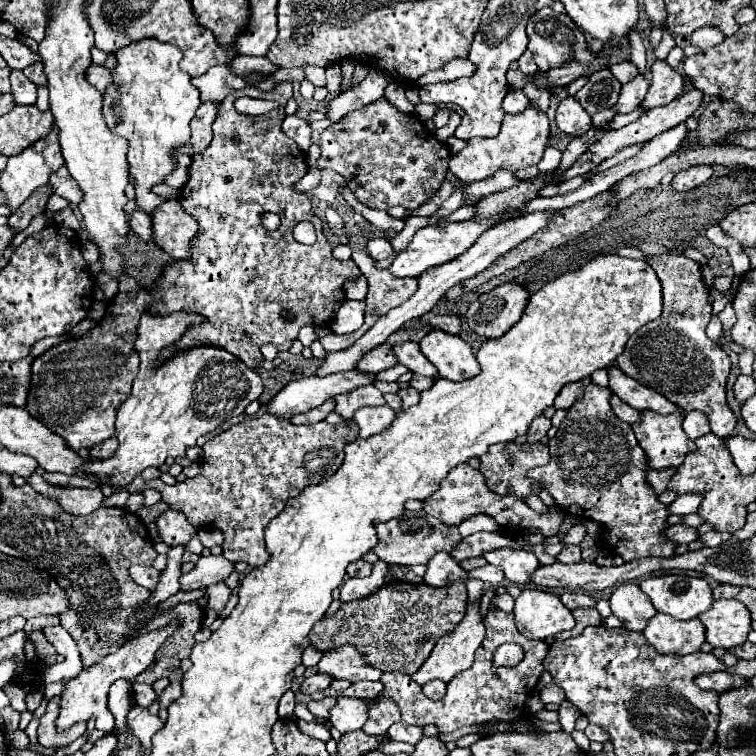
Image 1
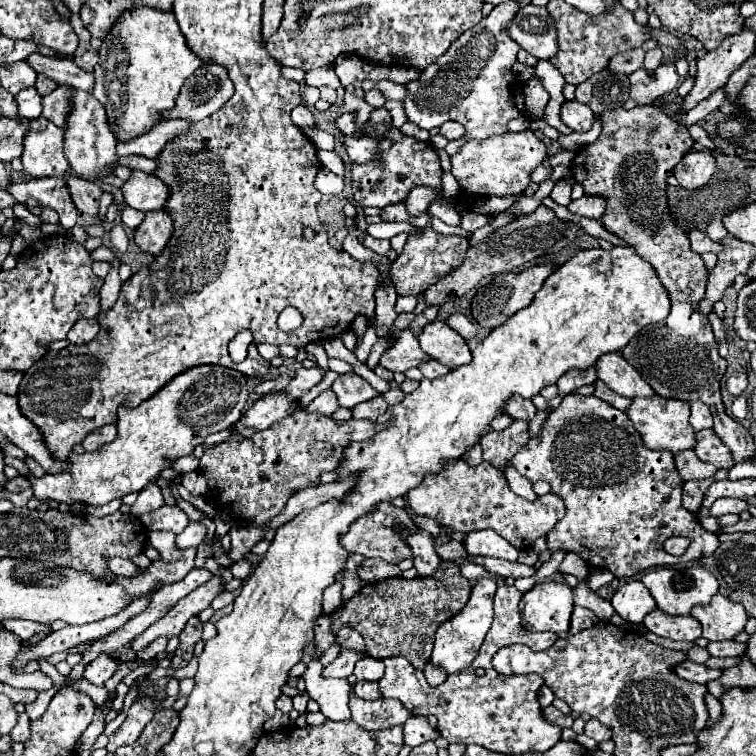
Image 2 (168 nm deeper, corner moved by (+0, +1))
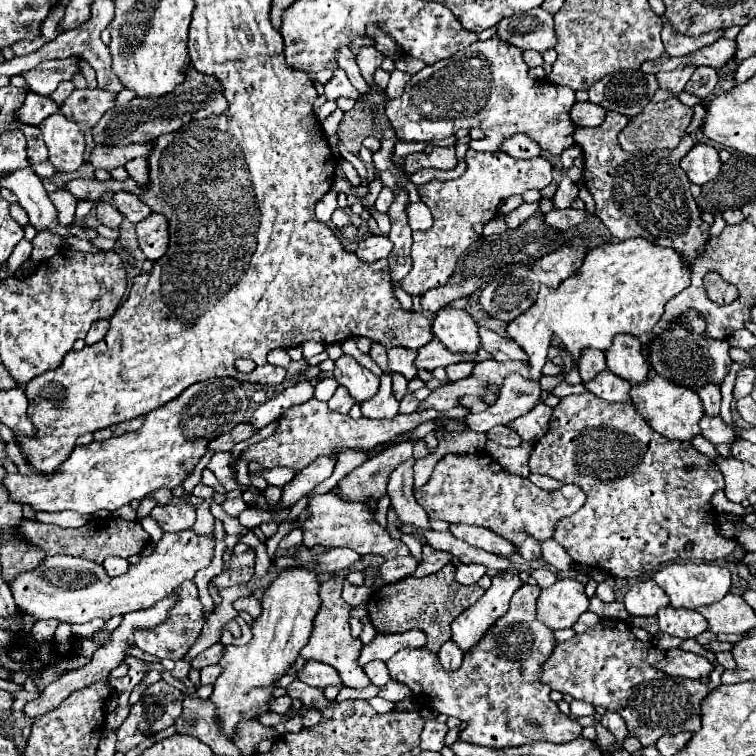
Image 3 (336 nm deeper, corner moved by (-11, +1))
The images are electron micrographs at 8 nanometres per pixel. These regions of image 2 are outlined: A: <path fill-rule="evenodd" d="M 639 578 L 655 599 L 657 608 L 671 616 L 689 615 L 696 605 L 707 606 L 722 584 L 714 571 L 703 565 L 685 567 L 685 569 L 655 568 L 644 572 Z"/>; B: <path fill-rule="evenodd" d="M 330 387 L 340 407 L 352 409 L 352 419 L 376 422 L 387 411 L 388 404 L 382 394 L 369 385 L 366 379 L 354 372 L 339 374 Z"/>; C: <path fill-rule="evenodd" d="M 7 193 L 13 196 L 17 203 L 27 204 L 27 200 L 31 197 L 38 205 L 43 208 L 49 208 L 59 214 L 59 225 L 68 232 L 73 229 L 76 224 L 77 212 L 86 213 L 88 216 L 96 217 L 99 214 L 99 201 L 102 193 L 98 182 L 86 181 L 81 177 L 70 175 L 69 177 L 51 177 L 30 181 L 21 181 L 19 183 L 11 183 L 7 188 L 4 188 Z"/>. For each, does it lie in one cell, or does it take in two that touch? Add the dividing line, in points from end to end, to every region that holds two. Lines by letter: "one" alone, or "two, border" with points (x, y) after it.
A: one
B: two, border (379, 395), (366, 401), (361, 401), (351, 408)
C: two, border (64, 176), (64, 183), (77, 211)

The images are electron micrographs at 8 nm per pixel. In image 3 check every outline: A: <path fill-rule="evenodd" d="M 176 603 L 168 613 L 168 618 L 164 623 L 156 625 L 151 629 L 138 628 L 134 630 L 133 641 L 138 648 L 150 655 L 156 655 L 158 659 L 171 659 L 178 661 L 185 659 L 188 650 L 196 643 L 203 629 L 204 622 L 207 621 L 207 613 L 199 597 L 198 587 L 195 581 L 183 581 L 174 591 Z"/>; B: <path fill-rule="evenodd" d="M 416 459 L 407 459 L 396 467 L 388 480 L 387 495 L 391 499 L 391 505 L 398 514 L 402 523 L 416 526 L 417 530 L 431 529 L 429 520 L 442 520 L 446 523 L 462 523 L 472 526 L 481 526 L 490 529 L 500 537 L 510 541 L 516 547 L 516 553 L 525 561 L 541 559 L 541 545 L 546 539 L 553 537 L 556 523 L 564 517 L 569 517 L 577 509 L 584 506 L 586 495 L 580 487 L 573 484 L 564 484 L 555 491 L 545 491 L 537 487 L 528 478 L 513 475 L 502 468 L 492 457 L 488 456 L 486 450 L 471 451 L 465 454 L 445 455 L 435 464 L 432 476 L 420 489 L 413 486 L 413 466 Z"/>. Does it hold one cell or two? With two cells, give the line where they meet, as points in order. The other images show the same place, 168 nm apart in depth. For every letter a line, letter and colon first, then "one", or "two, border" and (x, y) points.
A: one
B: two, border (414, 489), (413, 497), (429, 519)

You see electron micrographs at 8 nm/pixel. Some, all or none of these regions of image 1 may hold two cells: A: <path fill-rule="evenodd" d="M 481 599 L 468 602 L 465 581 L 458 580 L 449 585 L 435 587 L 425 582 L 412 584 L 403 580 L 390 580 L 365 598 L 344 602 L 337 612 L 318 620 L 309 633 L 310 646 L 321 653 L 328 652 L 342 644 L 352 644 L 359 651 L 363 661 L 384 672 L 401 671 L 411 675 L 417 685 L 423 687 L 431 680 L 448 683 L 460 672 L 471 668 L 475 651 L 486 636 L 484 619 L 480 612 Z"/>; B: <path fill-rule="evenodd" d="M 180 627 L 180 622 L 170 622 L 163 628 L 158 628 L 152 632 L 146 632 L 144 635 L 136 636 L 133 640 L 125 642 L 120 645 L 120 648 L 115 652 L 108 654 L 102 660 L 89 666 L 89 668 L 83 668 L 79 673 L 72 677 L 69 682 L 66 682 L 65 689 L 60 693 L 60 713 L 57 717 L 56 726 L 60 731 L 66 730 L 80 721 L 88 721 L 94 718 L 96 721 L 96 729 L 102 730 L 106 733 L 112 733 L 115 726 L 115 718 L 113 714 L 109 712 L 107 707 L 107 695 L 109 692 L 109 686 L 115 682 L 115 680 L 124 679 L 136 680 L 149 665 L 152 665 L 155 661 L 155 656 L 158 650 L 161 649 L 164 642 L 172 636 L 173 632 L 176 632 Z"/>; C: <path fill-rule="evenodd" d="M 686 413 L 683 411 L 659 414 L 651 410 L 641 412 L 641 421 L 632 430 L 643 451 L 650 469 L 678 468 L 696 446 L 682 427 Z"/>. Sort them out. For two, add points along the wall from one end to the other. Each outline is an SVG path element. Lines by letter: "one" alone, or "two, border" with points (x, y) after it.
A: two, border (468, 602), (464, 616), (434, 644), (428, 656), (412, 675)
B: one
C: one

